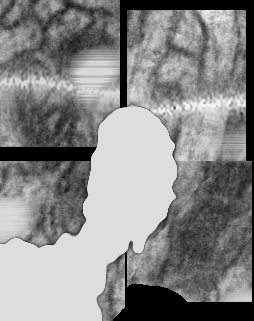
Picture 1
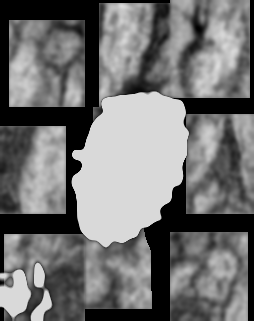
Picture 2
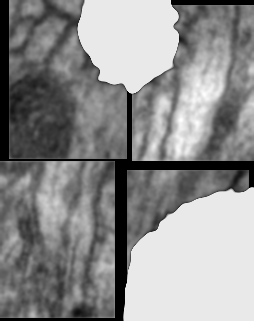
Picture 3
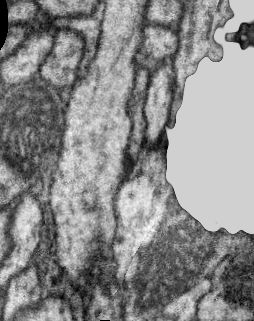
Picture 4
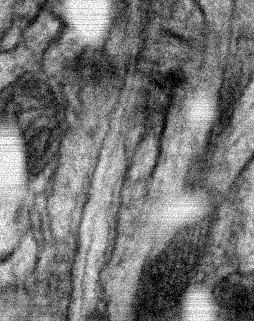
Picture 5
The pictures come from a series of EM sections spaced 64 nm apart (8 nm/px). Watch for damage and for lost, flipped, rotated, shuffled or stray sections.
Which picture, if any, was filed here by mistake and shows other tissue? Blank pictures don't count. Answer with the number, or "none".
none

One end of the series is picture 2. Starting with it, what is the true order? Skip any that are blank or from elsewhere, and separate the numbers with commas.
2, 4, 3, 5, 1

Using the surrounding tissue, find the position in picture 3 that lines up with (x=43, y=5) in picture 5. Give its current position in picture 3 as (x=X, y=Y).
(x=52, y=3)

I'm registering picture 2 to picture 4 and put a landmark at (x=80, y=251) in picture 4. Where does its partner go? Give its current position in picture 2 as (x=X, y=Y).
(x=252, y=133)

